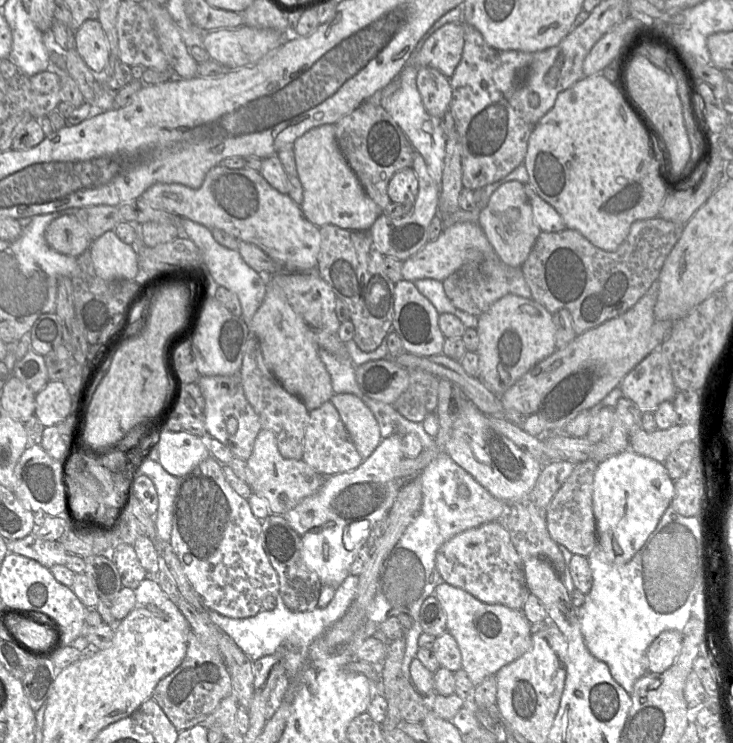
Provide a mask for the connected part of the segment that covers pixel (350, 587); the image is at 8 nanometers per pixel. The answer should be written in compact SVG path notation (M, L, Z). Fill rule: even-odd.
M348 575L336 589L334 597L326 607L317 607L307 612L291 611L285 605L280 593L276 596L276 607L274 610L259 612L253 617L242 619L229 618L209 610L207 607L206 612L212 622L230 636L240 649L255 661L264 656L281 652L286 645L286 641L291 644L295 640L303 640L302 643L295 643L295 648L309 648L311 644L345 615L356 597L358 582L358 576Z

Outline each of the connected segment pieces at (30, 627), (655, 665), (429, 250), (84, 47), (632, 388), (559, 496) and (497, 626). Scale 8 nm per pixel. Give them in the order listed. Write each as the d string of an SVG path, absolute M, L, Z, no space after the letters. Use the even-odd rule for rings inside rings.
M5 613L2 615L2 621L9 631L31 647L45 648L53 639L53 633L48 628L28 618Z
M675 630L661 632L648 647L647 672L663 673L672 666L682 648L682 634Z
M459 222L444 227L437 239L430 240L420 251L403 261L402 277L412 282L425 278L444 281L475 255L483 254L496 254L483 230L478 224Z
M88 19L75 30L75 48L93 72L104 70L111 55L110 44L98 19Z
M656 349L636 365L619 385L623 396L633 401L642 412L655 412L664 401L677 393L666 356Z
M579 462L551 499L546 511L546 525L550 537L572 554L587 557L597 544L596 524L592 509L593 480L598 463Z
M445 582L436 587L434 595L446 613L447 632L455 638L459 646L462 669L467 672L475 687L530 648L532 625L521 610L501 604L484 603L470 593Z

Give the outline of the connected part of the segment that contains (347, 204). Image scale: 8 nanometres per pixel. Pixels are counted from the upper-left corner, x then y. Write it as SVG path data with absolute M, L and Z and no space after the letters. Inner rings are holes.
M335 124L310 129L294 141L292 149L297 177L303 188L303 201L299 206L304 216L318 228L330 224L348 230L368 231L383 211L365 193L340 151Z

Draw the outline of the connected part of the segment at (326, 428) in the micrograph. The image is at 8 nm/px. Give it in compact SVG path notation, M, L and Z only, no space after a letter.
M331 401L310 411L304 436L302 460L323 476L332 476L352 471L363 462L345 428L339 412Z

